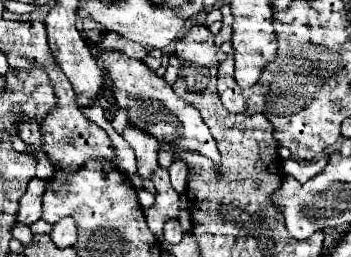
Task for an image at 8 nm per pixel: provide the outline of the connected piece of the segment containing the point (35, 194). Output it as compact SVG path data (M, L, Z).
M32 178L28 182L26 194L20 198L20 208L18 208L18 220L24 224L32 224L42 216L42 194L46 190L48 180Z

